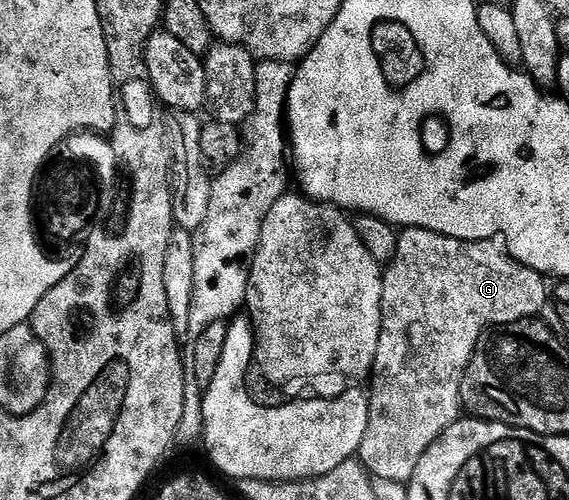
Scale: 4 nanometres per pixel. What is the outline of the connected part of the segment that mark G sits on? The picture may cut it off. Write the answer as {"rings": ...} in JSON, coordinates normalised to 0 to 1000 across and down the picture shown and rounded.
{"rings":[[[745,456],[707,458],[694,504],[673,536],[670,664],[650,754],[649,852],[627,906],[647,946],[661,960],[721,964],[747,900],[808,838],[810,756],[842,680],[872,652],[946,634],[961,600],[965,568],[954,546],[903,520],[870,480],[812,480]]]}

